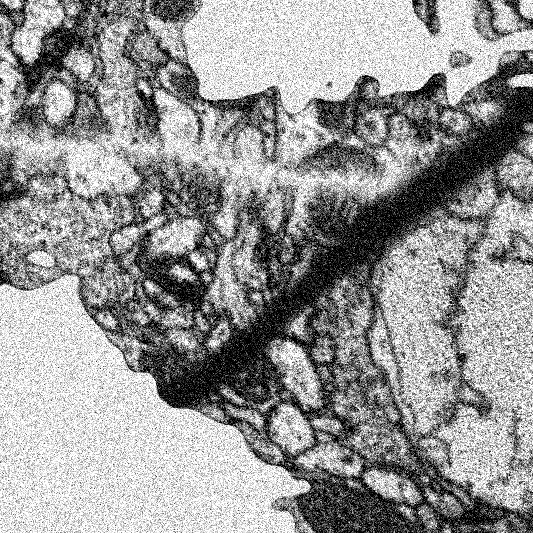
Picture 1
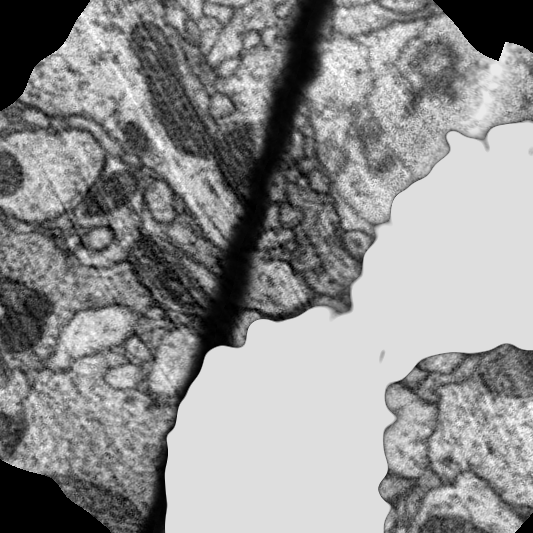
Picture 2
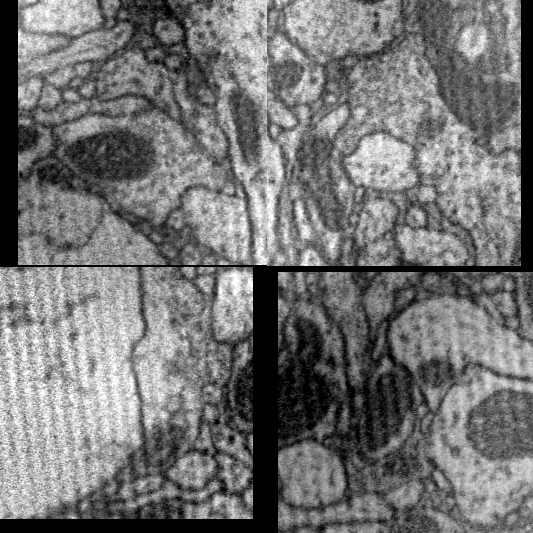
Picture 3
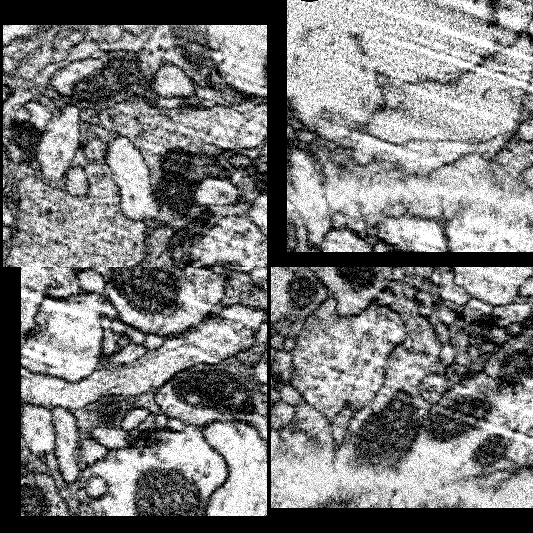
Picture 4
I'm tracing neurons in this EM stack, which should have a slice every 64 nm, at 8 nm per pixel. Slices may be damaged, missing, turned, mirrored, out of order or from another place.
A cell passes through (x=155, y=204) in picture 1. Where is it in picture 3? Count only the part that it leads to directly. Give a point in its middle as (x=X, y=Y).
(x=415, y=217)

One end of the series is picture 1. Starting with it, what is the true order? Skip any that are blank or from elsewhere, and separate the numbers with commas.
1, 4, 2, 3

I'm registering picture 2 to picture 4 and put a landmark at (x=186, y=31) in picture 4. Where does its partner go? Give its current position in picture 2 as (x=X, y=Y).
(x=111, y=195)

